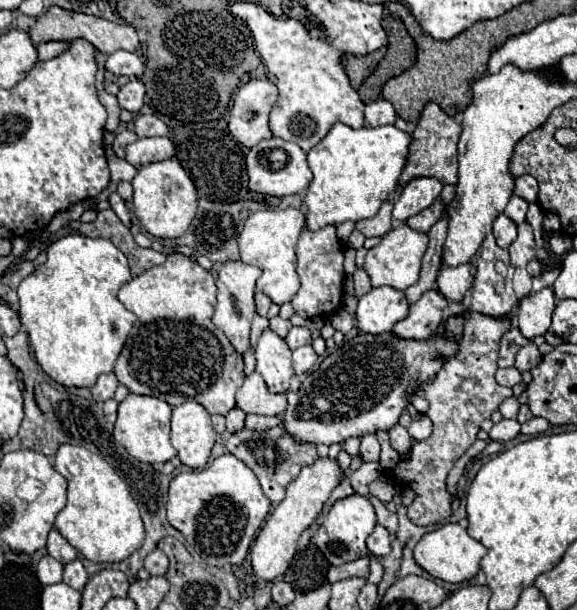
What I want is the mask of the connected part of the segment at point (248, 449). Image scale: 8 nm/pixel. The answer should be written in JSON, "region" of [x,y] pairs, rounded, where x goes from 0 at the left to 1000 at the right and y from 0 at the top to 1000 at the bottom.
{"region":[[[471,700],[464,707],[430,707],[419,703],[406,713],[395,716],[392,723],[392,736],[409,746],[412,752],[419,752],[447,782],[451,798],[458,805],[458,811],[478,828],[492,818],[496,798],[503,789],[510,789],[520,775],[520,769],[527,762],[541,762],[551,752],[548,743],[548,730],[544,726],[513,726],[496,707],[492,700]]]}

